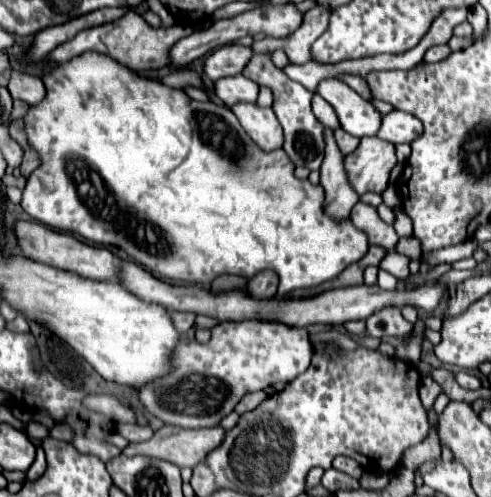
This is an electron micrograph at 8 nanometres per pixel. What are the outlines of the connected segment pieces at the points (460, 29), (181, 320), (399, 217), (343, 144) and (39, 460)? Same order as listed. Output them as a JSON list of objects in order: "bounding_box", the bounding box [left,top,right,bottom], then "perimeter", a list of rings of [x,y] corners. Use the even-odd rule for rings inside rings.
[{"bounding_box":[448,22,473,52],"perimeter":[[[463,22],[461,26],[455,26],[453,36],[448,42],[448,46],[451,48],[451,51],[456,52],[470,46],[473,42],[471,38],[472,34],[473,29],[469,22]]]},{"bounding_box":[173,312,195,334],"perimeter":[[[177,312],[177,314],[173,314],[173,322],[175,322],[177,330],[183,334],[183,332],[187,332],[193,326],[195,314],[191,314],[191,312]]]},{"bounding_box":[393,206,413,236],"perimeter":[[[401,206],[395,208],[395,222],[393,222],[393,228],[397,230],[399,236],[411,236],[413,234],[413,222],[411,218],[405,214],[405,210]]]},{"bounding_box":[335,128,359,154],"perimeter":[[[337,128],[337,130],[335,130],[335,138],[337,138],[339,150],[341,150],[343,154],[349,154],[349,152],[353,152],[353,150],[357,148],[357,144],[359,144],[359,140],[357,140],[355,136],[351,136],[351,134],[345,134],[345,130],[341,130],[341,128]]]},{"bounding_box":[27,448,45,480],"perimeter":[[[37,448],[37,458],[35,458],[35,462],[31,464],[31,468],[27,470],[27,480],[37,480],[43,472],[45,472],[45,454],[43,454],[43,450],[41,448]]]}]

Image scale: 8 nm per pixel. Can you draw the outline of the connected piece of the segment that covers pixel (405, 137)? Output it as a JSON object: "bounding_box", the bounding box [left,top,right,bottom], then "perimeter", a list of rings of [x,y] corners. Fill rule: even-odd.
{"bounding_box":[377,110,423,144],"perimeter":[[[393,110],[381,118],[381,128],[377,136],[391,144],[399,144],[399,142],[413,142],[413,138],[417,138],[421,130],[423,126],[417,118],[413,118],[413,114]]]}

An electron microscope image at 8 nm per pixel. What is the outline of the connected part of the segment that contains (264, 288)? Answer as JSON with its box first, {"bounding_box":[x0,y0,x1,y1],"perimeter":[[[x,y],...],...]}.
{"bounding_box":[247,270,277,300],"perimeter":[[[265,270],[263,274],[257,274],[249,280],[247,284],[247,294],[255,300],[263,298],[263,300],[269,300],[269,298],[275,298],[277,294],[277,274],[273,274],[271,270]]]}

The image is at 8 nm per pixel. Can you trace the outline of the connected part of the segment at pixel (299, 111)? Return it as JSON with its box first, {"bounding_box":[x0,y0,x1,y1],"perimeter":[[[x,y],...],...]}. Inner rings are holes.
{"bounding_box":[243,54,323,170],"perimeter":[[[255,54],[249,60],[243,70],[243,76],[247,76],[260,86],[269,86],[273,90],[275,102],[273,102],[273,112],[277,114],[281,126],[283,126],[283,134],[285,134],[285,144],[283,150],[287,152],[287,156],[293,160],[293,164],[297,166],[307,166],[309,170],[317,170],[321,166],[323,160],[323,124],[315,118],[315,114],[311,112],[311,98],[313,92],[307,90],[305,86],[301,86],[299,82],[289,80],[283,70],[275,68],[271,64],[269,54]]]}

